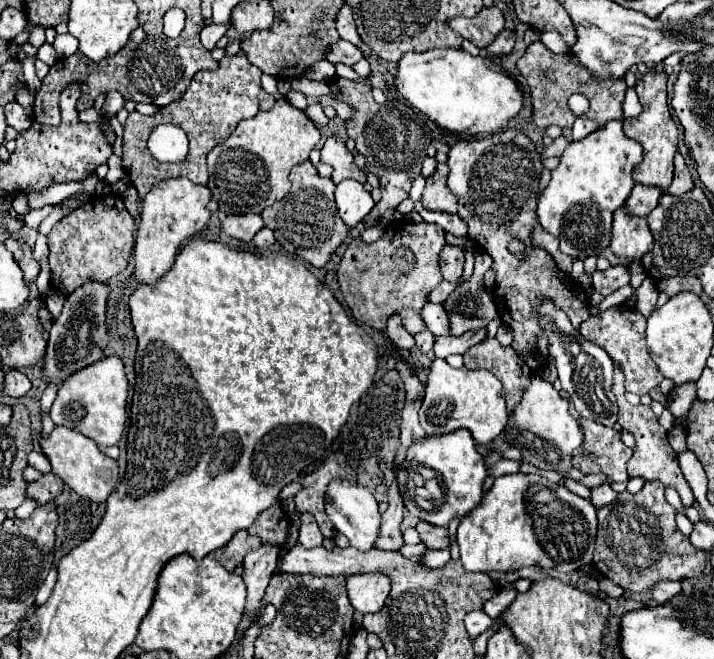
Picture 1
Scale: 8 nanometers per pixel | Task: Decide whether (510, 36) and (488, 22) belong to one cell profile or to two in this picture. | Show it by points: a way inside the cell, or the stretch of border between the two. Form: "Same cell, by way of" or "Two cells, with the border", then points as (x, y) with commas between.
Two cells, with the border (483, 52), (496, 39), (498, 33), (505, 28)

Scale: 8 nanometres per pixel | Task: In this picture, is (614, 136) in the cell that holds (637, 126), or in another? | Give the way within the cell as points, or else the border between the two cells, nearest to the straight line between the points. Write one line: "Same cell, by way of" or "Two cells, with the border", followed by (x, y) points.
Two cells, with the border (642, 146), (636, 143), (636, 141), (628, 139), (623, 130), (624, 120), (632, 116), (637, 117), (642, 113), (642, 108)

